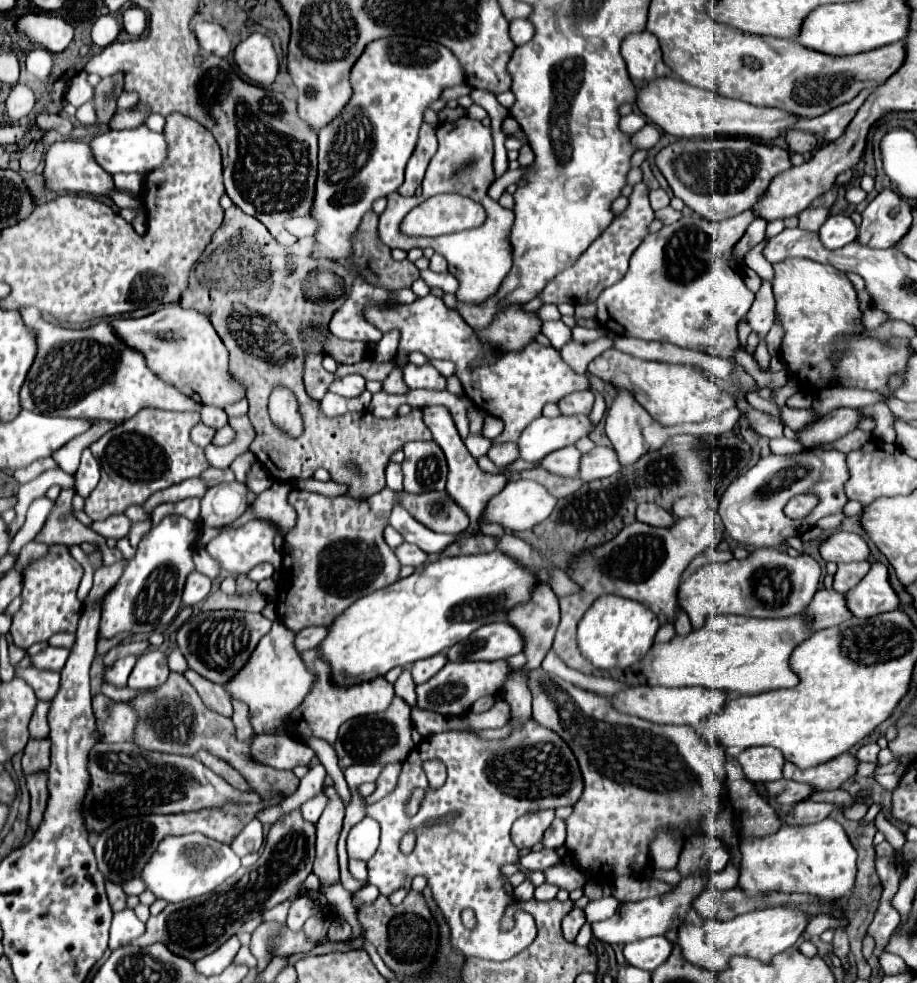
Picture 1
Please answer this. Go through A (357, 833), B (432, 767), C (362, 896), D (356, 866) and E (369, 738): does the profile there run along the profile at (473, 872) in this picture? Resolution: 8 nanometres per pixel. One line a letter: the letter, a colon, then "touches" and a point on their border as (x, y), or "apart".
A: touches (379, 835)
B: touches (426, 774)
C: touches (375, 886)
D: touches (367, 872)
E: touches (408, 753)

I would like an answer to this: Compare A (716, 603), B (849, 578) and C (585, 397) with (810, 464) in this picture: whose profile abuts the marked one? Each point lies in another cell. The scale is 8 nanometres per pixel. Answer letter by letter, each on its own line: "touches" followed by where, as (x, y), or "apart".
A: touches (767, 546)
B: apart
C: apart

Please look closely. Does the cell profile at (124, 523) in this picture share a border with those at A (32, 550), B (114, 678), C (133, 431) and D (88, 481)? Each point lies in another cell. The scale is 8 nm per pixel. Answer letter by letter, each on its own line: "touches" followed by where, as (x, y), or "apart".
A: apart
B: apart
C: touches (109, 517)
D: apart

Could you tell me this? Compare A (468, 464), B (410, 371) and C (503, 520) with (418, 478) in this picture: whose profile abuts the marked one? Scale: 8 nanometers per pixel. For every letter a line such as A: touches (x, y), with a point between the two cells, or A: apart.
A: touches (445, 460)
B: apart
C: apart

